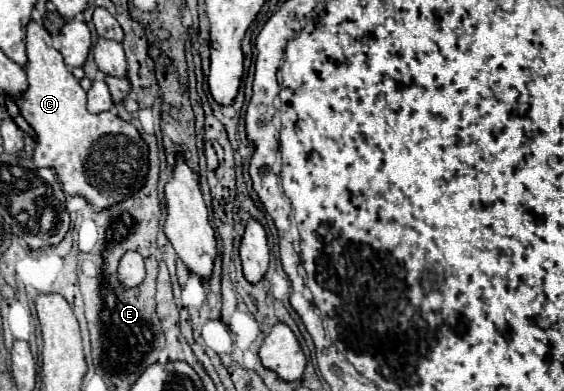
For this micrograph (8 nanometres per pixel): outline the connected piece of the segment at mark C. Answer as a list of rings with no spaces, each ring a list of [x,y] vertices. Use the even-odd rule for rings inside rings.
[[[36,22],[28,24],[26,52],[30,86],[18,106],[36,132],[32,162],[38,168],[54,168],[64,192],[86,198],[94,210],[106,210],[106,206],[114,206],[114,202],[122,202],[122,198],[140,190],[148,174],[148,144],[136,126],[116,114],[90,114],[86,110],[86,92],[54,48],[48,30]],[[108,134],[112,138],[102,138]]]

